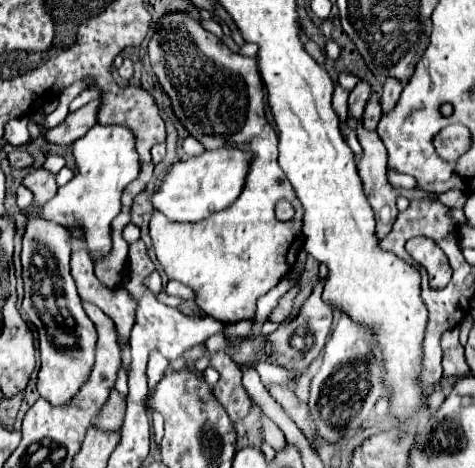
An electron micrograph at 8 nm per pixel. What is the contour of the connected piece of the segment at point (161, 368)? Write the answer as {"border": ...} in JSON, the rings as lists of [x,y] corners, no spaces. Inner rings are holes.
{"border":[[[152,353],[148,361],[148,389],[154,389],[162,379],[168,369],[168,361],[160,353]]]}

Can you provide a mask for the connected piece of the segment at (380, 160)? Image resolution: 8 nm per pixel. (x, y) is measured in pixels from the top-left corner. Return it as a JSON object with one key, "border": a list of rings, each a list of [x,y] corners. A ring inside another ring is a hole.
{"border":[[[358,123],[356,135],[362,145],[362,155],[358,159],[358,173],[364,181],[364,193],[372,209],[376,211],[378,235],[386,237],[398,217],[396,197],[400,195],[406,197],[406,191],[396,191],[390,185],[386,177],[386,151],[376,131],[370,131],[362,123]]]}

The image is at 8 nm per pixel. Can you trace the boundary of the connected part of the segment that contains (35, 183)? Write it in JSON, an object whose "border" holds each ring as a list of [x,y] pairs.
{"border":[[[36,167],[34,171],[30,171],[24,179],[22,179],[22,185],[28,187],[34,195],[32,199],[32,207],[30,209],[24,209],[22,215],[26,215],[26,219],[38,219],[40,213],[38,213],[38,207],[42,207],[44,203],[48,203],[56,191],[58,191],[58,185],[56,185],[56,175],[46,171],[44,167]]]}

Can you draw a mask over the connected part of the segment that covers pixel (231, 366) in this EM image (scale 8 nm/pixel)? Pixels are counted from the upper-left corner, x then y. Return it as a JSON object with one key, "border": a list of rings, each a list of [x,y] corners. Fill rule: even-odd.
{"border":[[[222,351],[210,353],[210,365],[220,373],[218,383],[212,389],[216,399],[224,405],[224,409],[230,415],[232,421],[244,419],[252,409],[252,399],[248,397],[248,393],[246,393],[246,389],[242,385],[240,369]]]}

